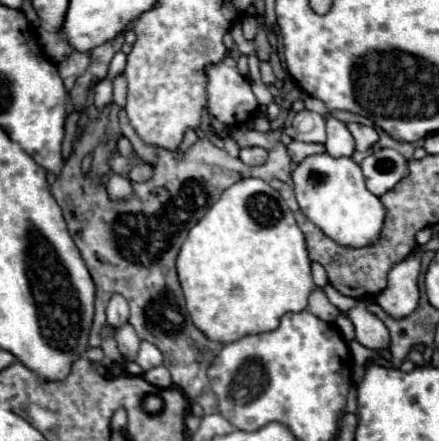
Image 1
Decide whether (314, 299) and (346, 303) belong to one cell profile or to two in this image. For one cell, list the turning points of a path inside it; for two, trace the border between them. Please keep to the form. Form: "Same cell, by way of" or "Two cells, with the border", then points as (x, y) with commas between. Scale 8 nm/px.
Two cells, with the border (322, 288), (327, 294), (329, 301), (334, 306), (337, 306), (342, 313)

